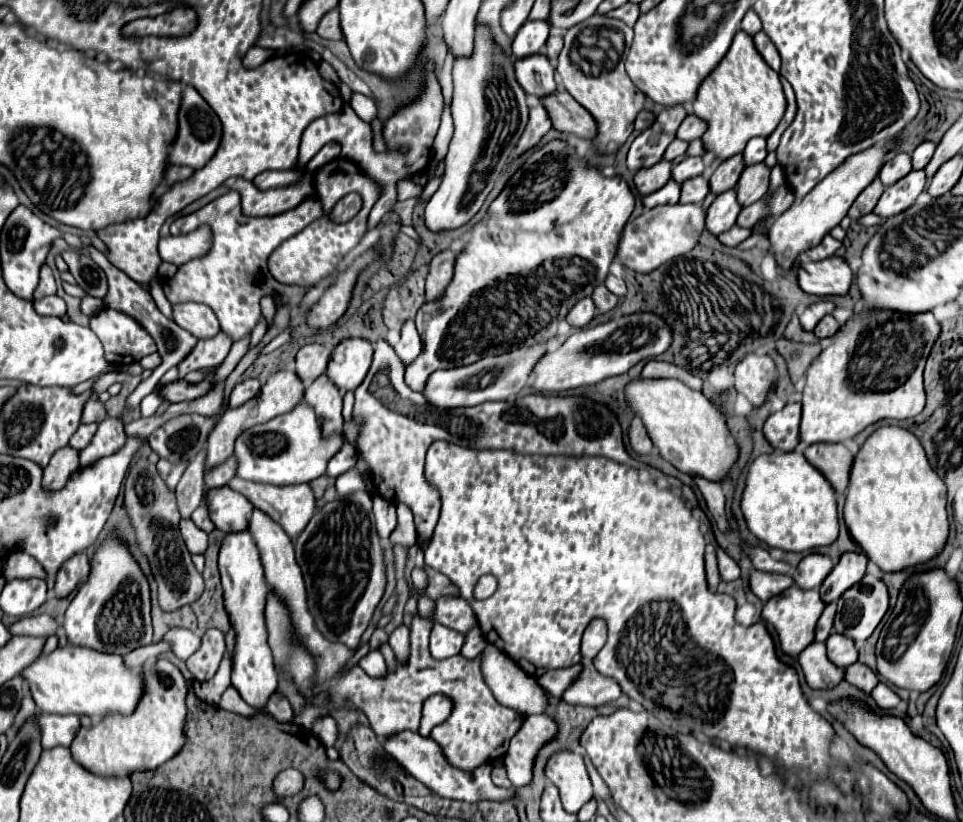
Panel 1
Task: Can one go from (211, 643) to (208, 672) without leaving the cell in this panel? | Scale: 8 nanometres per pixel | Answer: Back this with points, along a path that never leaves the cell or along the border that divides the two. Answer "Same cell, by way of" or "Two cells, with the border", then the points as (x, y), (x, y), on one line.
Same cell, by way of (211, 658)

